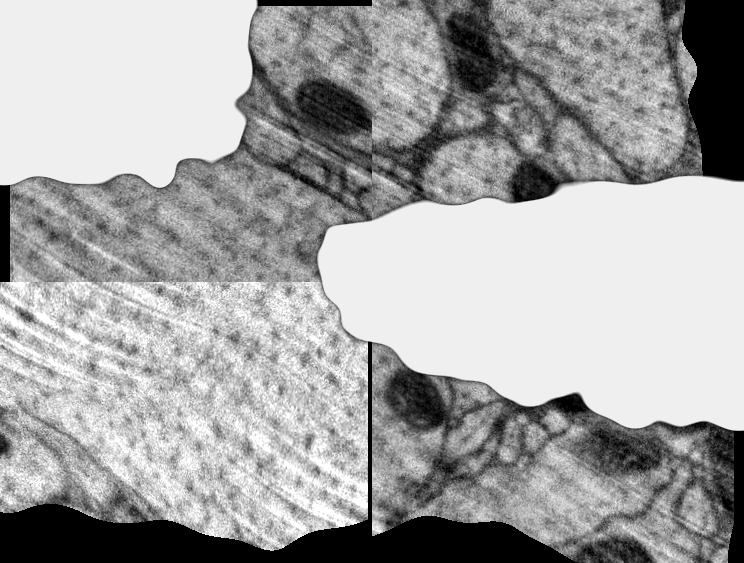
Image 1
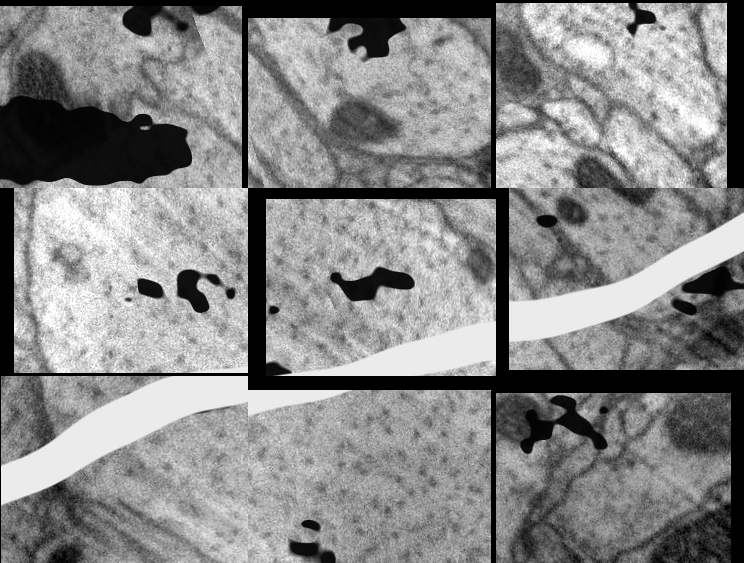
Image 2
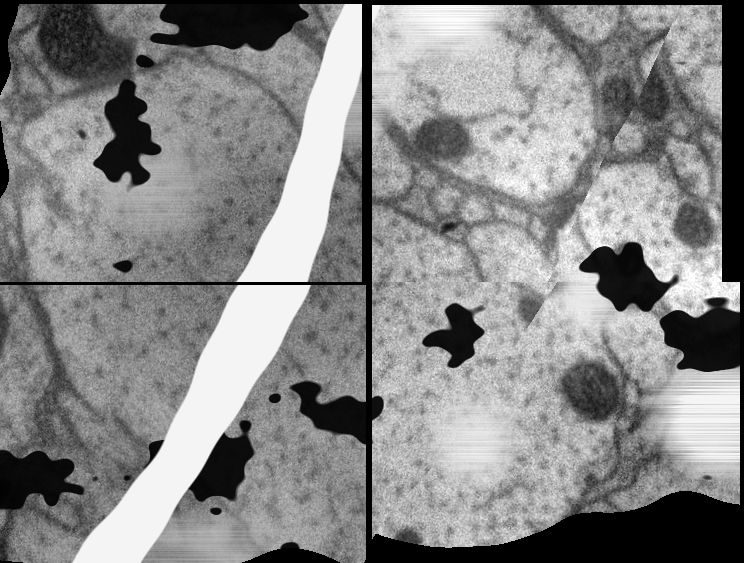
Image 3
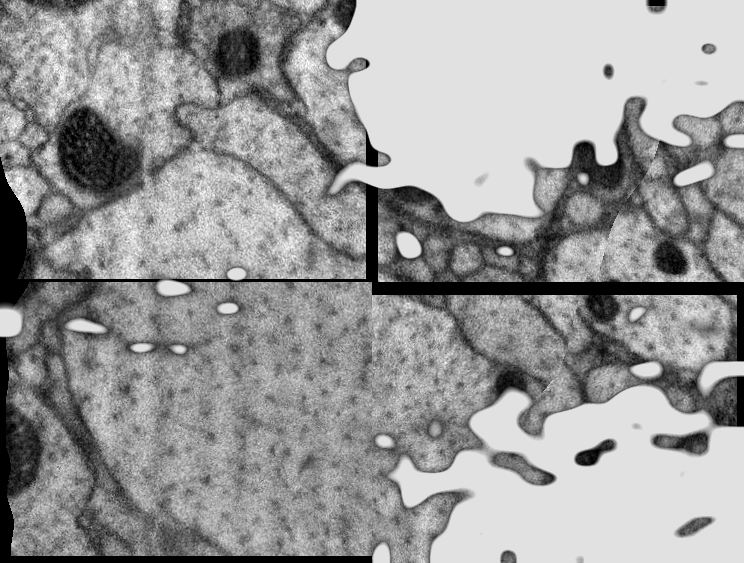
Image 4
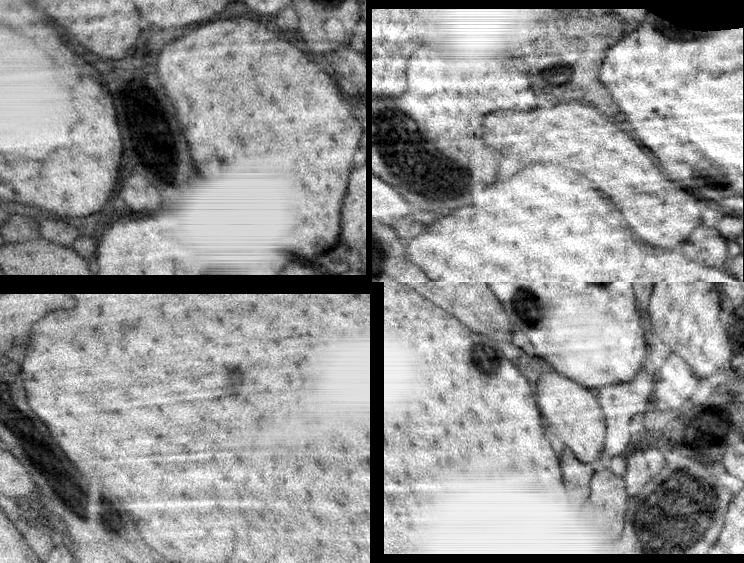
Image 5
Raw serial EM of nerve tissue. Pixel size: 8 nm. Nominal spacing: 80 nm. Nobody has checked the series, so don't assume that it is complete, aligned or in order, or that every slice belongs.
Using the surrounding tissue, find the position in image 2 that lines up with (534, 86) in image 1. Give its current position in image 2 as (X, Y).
(580, 77)

